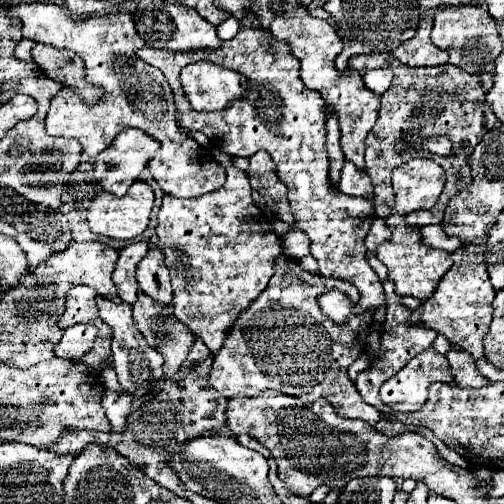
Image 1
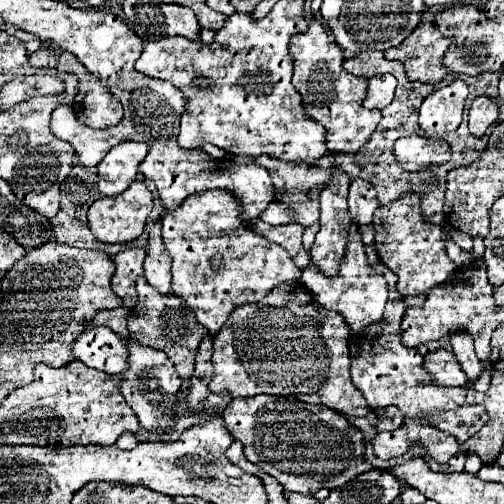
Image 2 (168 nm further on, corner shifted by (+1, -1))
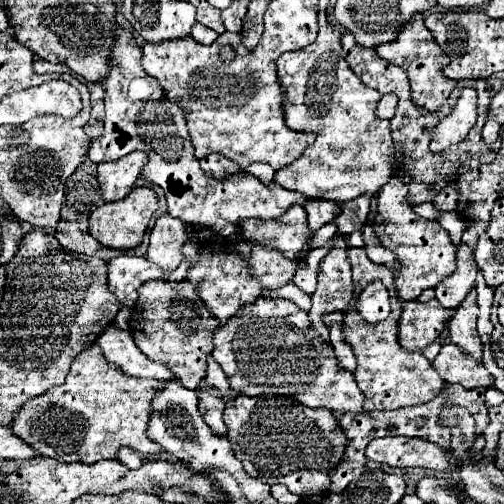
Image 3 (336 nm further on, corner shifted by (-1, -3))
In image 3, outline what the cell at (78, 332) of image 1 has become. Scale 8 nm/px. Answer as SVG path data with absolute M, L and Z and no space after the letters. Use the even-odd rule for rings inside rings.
M114 323L106 327L106 331L96 339L96 345L100 345L102 355L108 363L116 365L122 373L132 377L152 377L158 381L174 379L174 373L164 367L162 363L150 361L136 345L130 335L130 331L124 331L116 327Z

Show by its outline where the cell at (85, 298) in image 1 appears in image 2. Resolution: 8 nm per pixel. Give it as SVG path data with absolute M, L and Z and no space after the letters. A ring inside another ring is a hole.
M118 307L118 309L108 309L108 311L98 311L98 315L94 317L90 325L106 325L122 339L128 339L130 333L126 329L126 321L128 321L128 309Z

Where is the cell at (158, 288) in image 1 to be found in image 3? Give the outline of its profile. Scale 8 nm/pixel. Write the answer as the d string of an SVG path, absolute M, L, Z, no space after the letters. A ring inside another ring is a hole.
M162 215L150 231L150 247L146 259L156 263L164 275L170 275L182 261L180 245L188 241L188 227L174 217Z

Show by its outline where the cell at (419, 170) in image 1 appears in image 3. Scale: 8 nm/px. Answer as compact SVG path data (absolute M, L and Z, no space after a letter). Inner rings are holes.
M392 177L378 191L378 213L372 221L376 237L380 237L382 247L390 249L398 261L396 273L396 289L400 299L412 301L424 289L436 287L452 269L456 267L456 245L452 243L448 231L444 231L436 221L424 219L414 213L414 209L406 201L408 187L402 179Z

